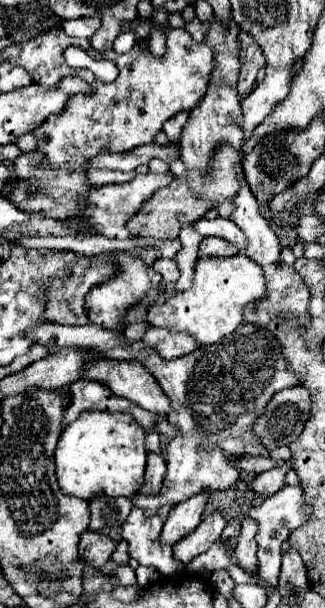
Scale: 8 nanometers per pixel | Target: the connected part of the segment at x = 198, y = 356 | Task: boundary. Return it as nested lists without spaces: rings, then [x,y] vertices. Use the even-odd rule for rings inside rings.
[[[43,323],[33,327],[25,335],[33,343],[49,349],[49,355],[59,353],[65,347],[91,351],[101,359],[139,361],[157,379],[161,389],[171,401],[167,413],[169,423],[179,427],[179,435],[169,443],[165,451],[167,475],[157,495],[137,493],[131,497],[133,505],[143,509],[145,515],[155,515],[165,503],[177,505],[197,495],[199,491],[219,491],[233,487],[241,473],[233,467],[233,457],[243,453],[269,455],[257,437],[251,435],[251,425],[263,415],[267,401],[281,389],[297,385],[297,377],[287,369],[281,347],[269,331],[255,325],[239,325],[231,335],[219,343],[203,345],[191,355],[177,359],[163,359],[153,347],[143,341],[127,341],[123,333],[109,331],[97,325],[65,327],[55,323]],[[191,473],[199,473],[197,479],[189,479]]]

